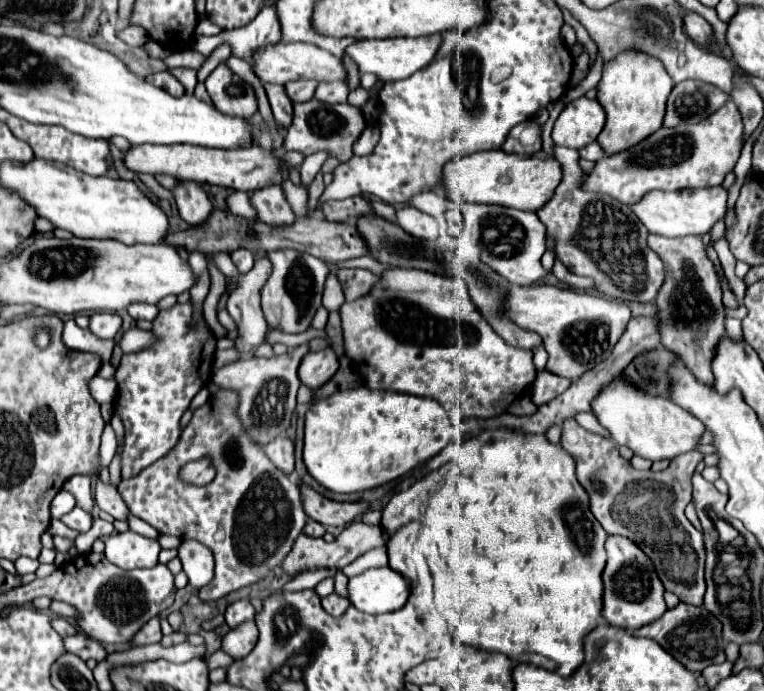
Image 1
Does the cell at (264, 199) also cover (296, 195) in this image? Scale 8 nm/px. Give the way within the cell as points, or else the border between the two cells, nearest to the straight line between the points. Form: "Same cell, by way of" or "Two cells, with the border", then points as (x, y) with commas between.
Two cells, with the border (281, 185), (281, 188), (285, 193), (285, 198), (287, 199), (287, 202), (290, 204), (291, 210), (293, 211), (293, 214), (295, 214), (296, 219)

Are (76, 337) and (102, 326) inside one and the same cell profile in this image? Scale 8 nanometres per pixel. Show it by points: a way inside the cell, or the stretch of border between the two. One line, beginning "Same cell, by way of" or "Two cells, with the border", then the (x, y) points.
Two cells, with the border (89, 329), (91, 329), (91, 332), (93, 334), (96, 334), (99, 338), (107, 340), (113, 339)

